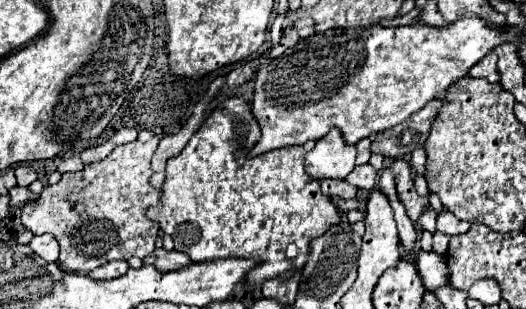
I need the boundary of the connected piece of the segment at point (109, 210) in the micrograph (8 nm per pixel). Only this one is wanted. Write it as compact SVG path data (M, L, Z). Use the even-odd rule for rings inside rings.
M153 136L149 142L129 142L117 146L105 160L87 164L79 172L63 174L55 186L47 186L41 196L33 202L27 202L21 210L21 224L33 234L49 232L59 240L59 264L67 272L89 274L91 270L111 262L111 260L129 260L131 256L145 258L155 250L155 240L159 224L145 216L145 208L159 204L159 192L149 184L151 156L157 150L159 136Z

